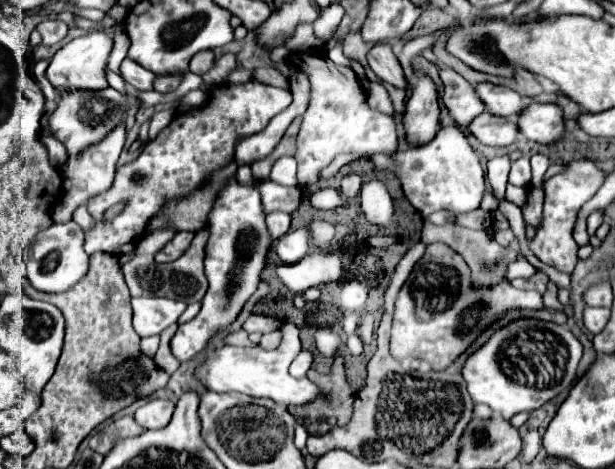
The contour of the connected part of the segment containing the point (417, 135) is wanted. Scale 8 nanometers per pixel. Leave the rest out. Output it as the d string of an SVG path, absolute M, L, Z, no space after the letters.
M415 70L415 84L405 102L403 124L411 146L421 146L433 138L439 128L439 90L437 84L421 70Z

